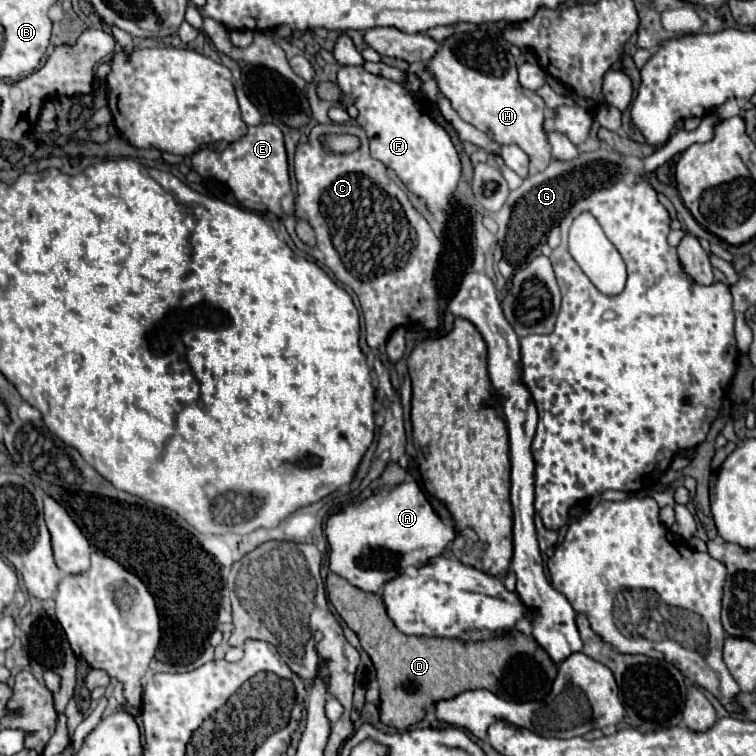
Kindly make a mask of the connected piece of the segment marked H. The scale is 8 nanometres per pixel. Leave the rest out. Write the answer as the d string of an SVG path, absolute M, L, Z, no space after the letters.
M475 29L469 33L455 33L441 41L439 51L433 55L433 59L427 61L427 71L433 75L433 79L437 79L439 91L451 101L453 109L459 113L463 121L487 133L499 145L511 145L511 143L519 145L531 157L531 167L529 167L531 175L545 171L545 167L551 163L551 147L543 131L545 103L537 93L519 85L517 65L509 51L509 43L503 39L503 35L499 35L495 29Z

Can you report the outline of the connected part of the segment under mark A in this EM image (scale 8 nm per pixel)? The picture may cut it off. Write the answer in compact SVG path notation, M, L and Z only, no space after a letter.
M409 479L391 489L385 497L373 493L359 503L345 505L331 513L325 523L325 535L331 547L329 569L355 587L377 593L385 581L415 571L427 563L429 557L441 555L455 539L455 529L435 515L419 485Z

